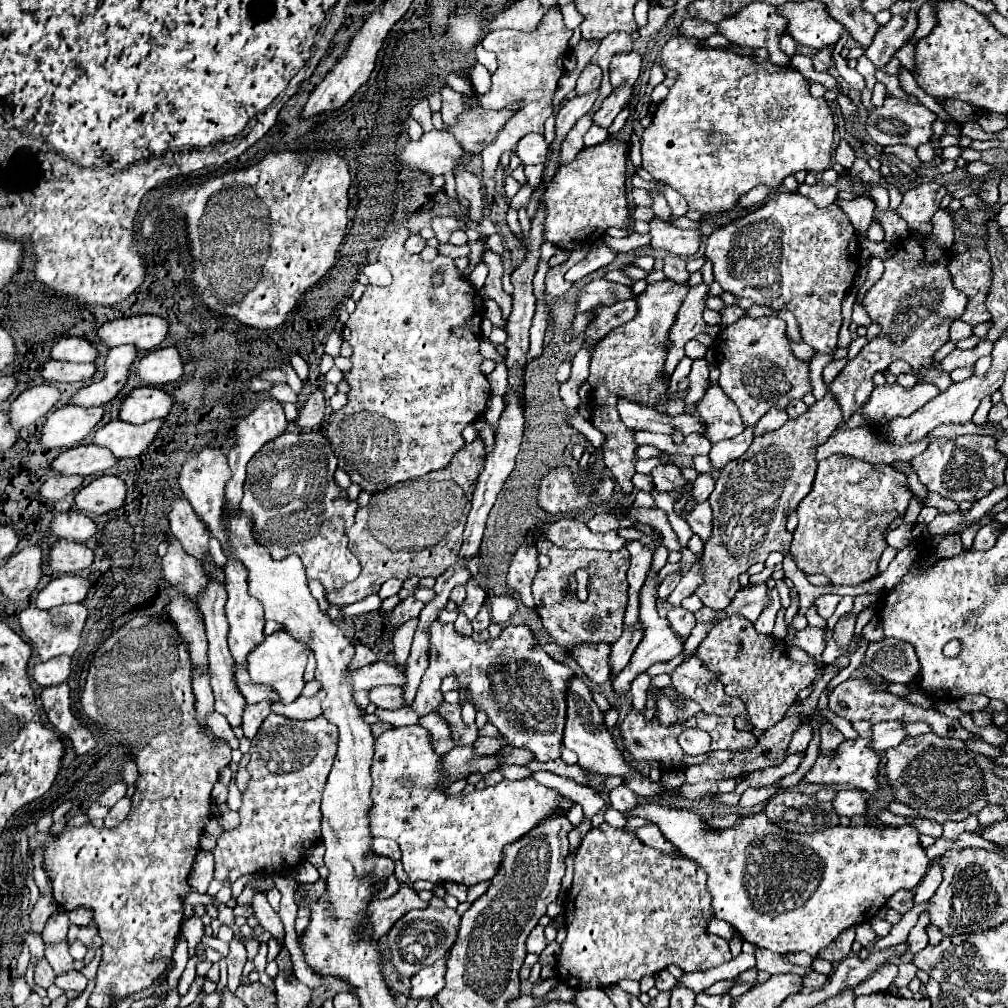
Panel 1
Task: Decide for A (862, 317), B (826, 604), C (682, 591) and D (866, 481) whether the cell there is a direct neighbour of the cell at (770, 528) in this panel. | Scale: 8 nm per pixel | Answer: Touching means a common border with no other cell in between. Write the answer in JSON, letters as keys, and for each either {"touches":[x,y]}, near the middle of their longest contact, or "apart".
{"A":"apart","B":"apart","C":{"touches":[703,574]},"D":{"touches":[811,487]}}

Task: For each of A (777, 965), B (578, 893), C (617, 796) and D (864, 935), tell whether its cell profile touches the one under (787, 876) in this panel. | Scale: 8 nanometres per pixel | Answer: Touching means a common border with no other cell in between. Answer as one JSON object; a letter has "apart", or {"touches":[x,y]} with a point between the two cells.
{"A":{"touches":[772,951]},"B":{"touches":[706,880]},"C":{"touches":[632,808]},"D":{"touches":[862,922]}}

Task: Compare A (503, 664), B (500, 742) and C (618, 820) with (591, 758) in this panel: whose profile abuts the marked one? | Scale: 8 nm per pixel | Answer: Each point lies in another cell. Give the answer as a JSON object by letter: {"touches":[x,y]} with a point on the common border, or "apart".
{"A":{"touches":[566,709]},"B":"apart","C":"apart"}

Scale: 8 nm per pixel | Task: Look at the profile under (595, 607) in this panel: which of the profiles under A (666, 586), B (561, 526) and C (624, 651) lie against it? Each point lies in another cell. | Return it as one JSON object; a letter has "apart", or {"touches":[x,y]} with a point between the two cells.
{"A":"apart","B":{"touches":[581,548]},"C":{"touches":[620,635]}}

